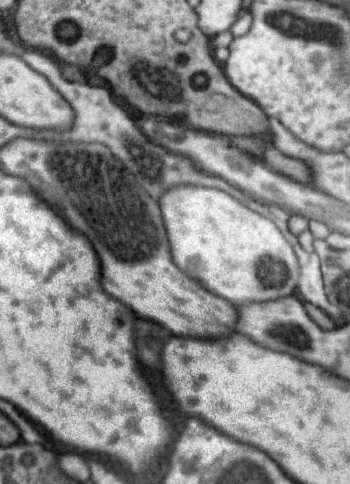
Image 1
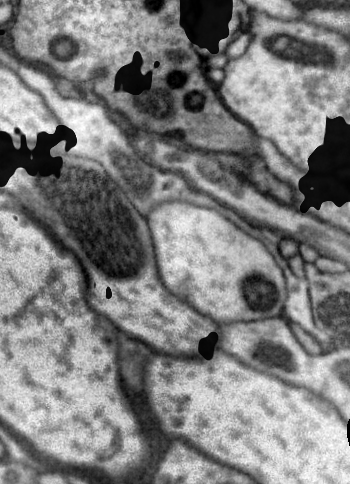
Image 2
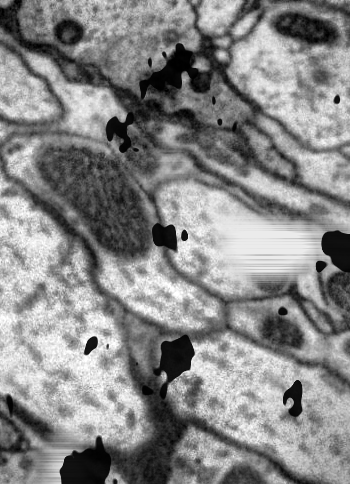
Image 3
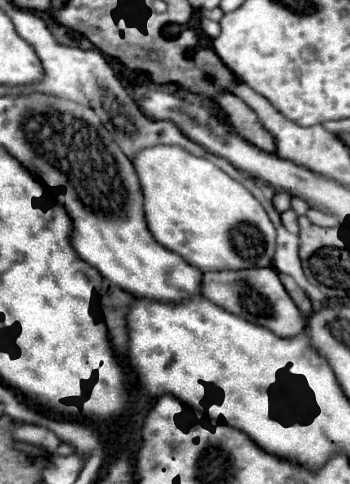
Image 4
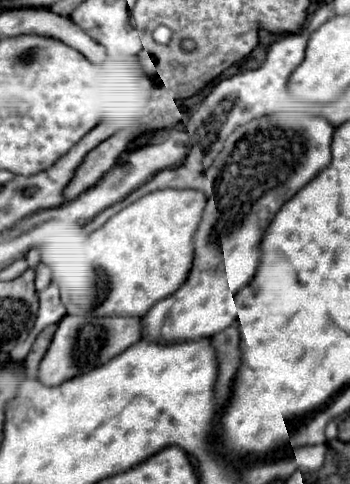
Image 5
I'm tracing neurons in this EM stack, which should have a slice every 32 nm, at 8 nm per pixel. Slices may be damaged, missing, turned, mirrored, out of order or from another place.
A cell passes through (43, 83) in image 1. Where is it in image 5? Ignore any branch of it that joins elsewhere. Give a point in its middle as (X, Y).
(338, 53)

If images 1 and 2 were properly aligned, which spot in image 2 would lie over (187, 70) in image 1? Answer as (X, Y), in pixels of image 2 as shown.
(181, 89)

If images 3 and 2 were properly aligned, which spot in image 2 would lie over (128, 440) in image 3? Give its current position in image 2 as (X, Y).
(113, 458)

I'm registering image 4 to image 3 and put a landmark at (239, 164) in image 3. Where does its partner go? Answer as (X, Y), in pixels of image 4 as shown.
(225, 136)

